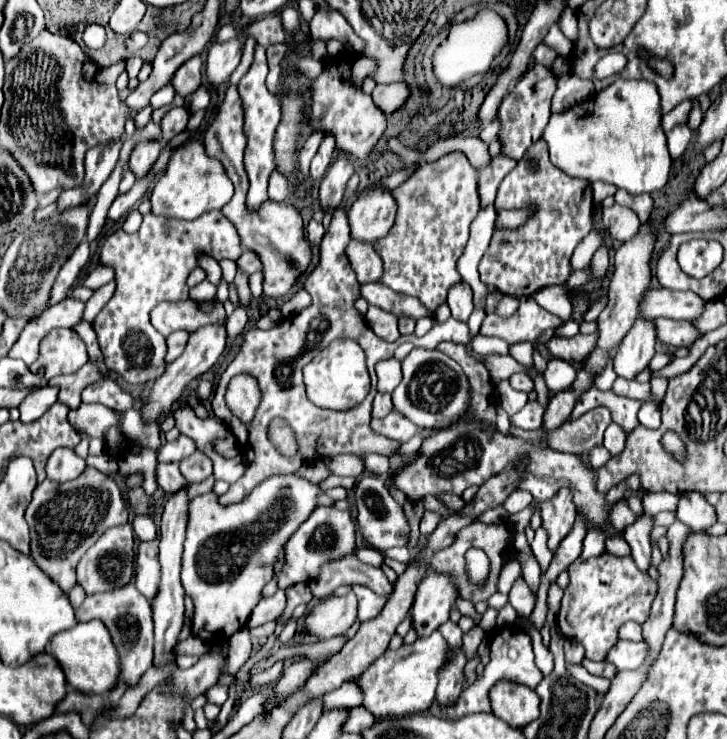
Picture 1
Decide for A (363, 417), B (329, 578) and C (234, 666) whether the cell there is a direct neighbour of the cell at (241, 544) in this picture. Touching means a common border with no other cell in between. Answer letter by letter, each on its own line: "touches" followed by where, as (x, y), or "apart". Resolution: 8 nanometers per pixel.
A: touches (252, 491)
B: apart
C: touches (235, 632)

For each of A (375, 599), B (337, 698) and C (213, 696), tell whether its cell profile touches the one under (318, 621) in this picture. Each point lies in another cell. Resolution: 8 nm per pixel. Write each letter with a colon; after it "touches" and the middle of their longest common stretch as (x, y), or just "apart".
A: touches (356, 604)
B: apart
C: apart

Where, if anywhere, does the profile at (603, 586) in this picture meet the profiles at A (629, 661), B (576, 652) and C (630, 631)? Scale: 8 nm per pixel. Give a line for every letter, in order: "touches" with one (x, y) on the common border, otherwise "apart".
A: touches (609, 648)
B: touches (579, 643)
C: touches (627, 622)

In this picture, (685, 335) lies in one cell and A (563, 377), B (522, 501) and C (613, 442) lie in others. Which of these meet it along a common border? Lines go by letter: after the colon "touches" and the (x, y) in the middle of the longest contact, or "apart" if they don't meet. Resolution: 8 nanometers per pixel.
A: apart
B: apart
C: apart

